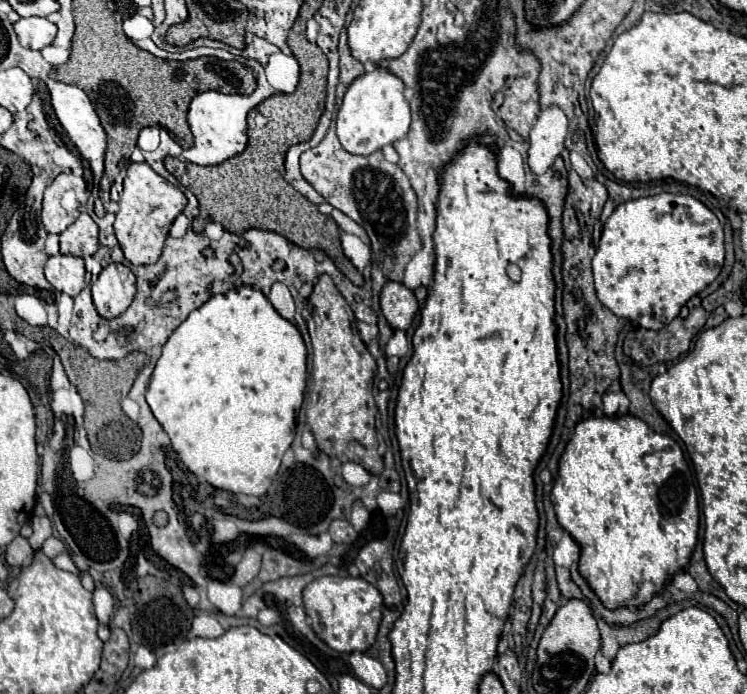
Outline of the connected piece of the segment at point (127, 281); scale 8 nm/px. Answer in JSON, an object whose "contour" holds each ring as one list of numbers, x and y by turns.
{"contour":[[108,264,92,284,92,300,102,318,120,316,136,294,136,278,122,264]]}

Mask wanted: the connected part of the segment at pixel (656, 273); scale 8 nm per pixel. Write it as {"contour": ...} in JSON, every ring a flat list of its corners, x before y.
{"contour":[[658,194,620,204,604,224,592,272,598,300,616,316,628,318,646,330,662,330,682,306,716,280,724,262,724,230,716,214,700,200,684,194]]}

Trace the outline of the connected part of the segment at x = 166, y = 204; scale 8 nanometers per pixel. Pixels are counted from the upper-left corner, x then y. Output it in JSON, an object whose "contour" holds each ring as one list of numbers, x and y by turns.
{"contour":[[146,162,130,164,124,178,120,210,114,222,114,232,126,260,134,266,154,264,162,254,164,240,168,238,168,230,174,218,186,208,186,204,188,198,184,196,184,192,178,186,170,184,166,178,158,176]]}

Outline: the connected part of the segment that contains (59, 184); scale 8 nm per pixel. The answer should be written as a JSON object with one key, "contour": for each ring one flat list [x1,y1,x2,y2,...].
{"contour":[[66,172,54,178,54,182,44,192,42,204,42,224,50,234,64,232,80,214,78,194,84,190,84,180]]}

